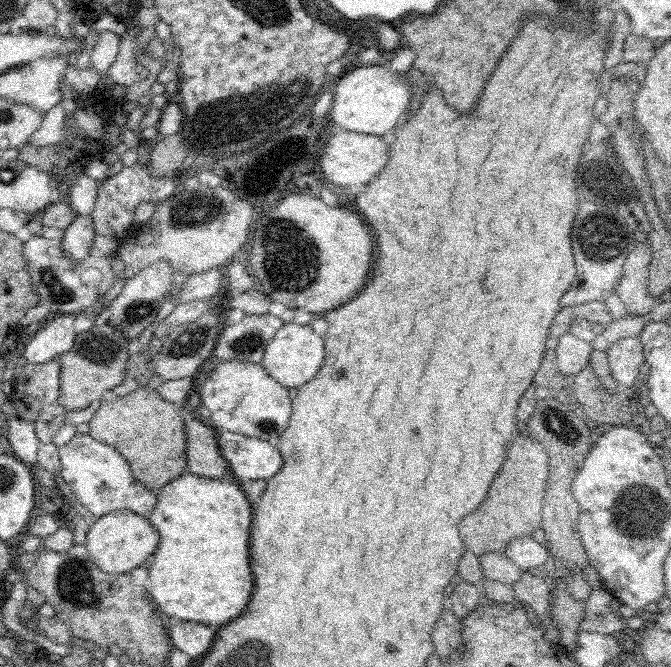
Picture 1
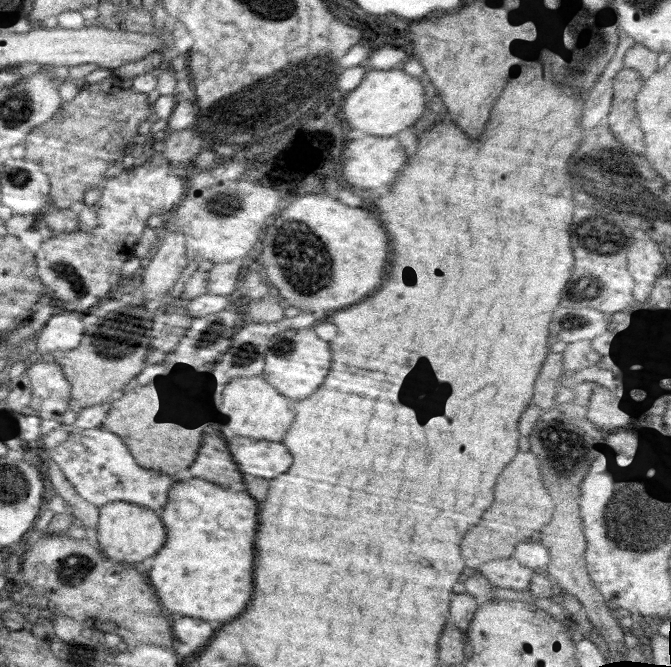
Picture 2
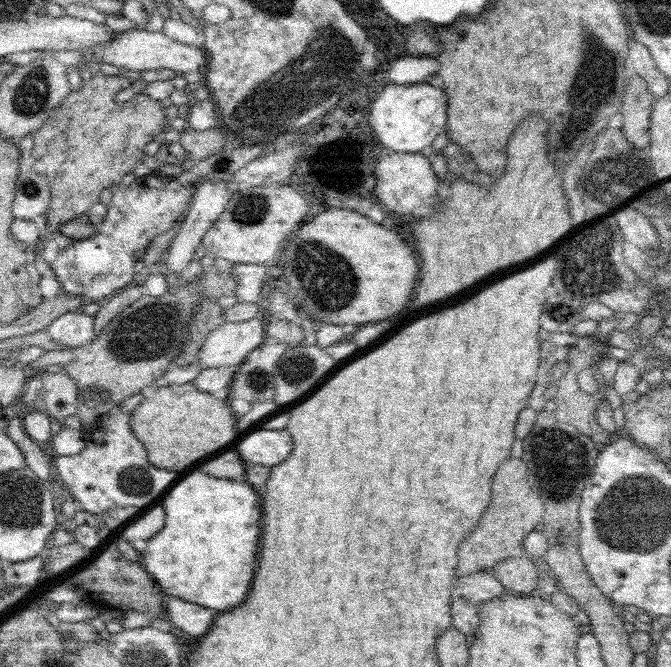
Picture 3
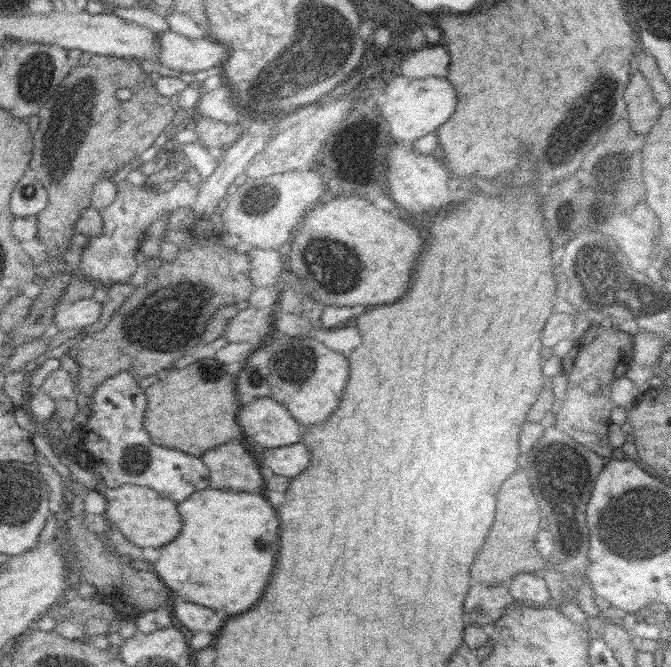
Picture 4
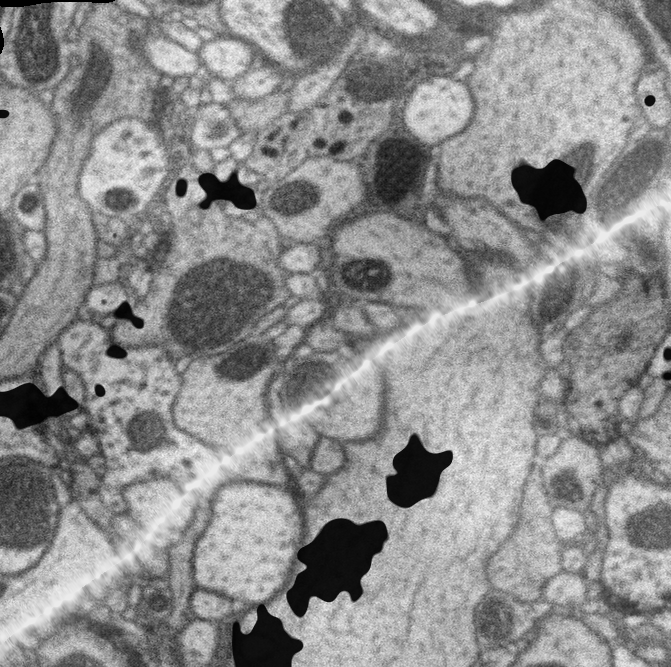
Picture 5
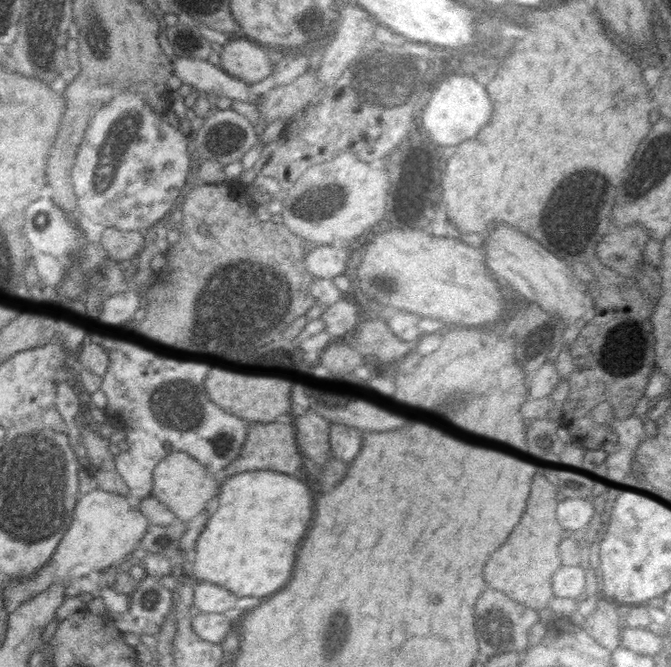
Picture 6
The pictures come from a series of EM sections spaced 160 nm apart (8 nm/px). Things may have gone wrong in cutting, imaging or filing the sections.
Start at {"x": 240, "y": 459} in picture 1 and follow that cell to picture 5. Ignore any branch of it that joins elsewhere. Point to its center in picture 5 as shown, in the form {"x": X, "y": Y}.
{"x": 329, "y": 456}

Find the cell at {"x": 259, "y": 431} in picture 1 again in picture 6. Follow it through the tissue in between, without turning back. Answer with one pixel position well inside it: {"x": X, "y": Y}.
{"x": 313, "y": 433}

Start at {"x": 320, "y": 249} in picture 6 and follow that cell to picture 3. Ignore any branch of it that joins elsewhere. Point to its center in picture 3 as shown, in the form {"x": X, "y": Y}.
{"x": 251, "y": 277}

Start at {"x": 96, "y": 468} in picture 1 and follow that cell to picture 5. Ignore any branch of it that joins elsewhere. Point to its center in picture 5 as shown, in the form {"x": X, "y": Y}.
{"x": 129, "y": 394}

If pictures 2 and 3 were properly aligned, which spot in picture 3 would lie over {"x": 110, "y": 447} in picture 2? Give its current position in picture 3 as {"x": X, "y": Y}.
{"x": 117, "y": 458}

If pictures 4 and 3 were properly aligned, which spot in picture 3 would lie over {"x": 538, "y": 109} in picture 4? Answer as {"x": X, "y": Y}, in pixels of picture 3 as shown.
{"x": 544, "y": 118}

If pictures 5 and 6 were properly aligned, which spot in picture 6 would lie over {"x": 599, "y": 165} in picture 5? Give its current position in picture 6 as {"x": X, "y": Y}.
{"x": 602, "y": 170}

